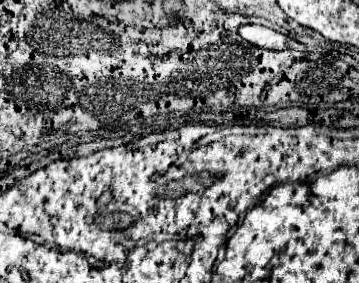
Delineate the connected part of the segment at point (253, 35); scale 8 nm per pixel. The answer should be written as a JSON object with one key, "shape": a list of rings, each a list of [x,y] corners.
{"shape":[[[242,25],[238,29],[238,35],[256,45],[256,47],[262,47],[262,49],[306,49],[304,45],[296,43],[294,39],[278,33],[278,31],[272,31],[268,27],[262,27],[262,25]]]}

